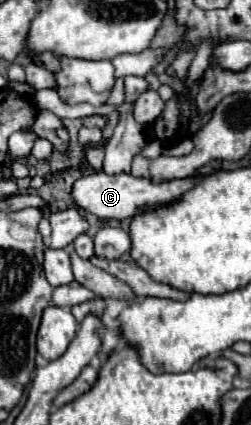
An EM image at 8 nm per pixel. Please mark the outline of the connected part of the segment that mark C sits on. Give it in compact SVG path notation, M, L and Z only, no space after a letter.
M93 172L89 176L81 176L79 180L75 180L69 194L71 194L71 200L75 202L77 208L81 208L81 210L85 210L89 214L95 214L97 218L123 220L123 218L131 218L133 214L137 214L141 210L141 206L147 206L147 204L155 204L155 206L171 204L181 194L185 194L189 188L193 188L193 184L197 184L197 182L199 180L185 178L185 180L171 180L171 182L153 184L151 180L135 178L131 174L109 176L105 172Z

